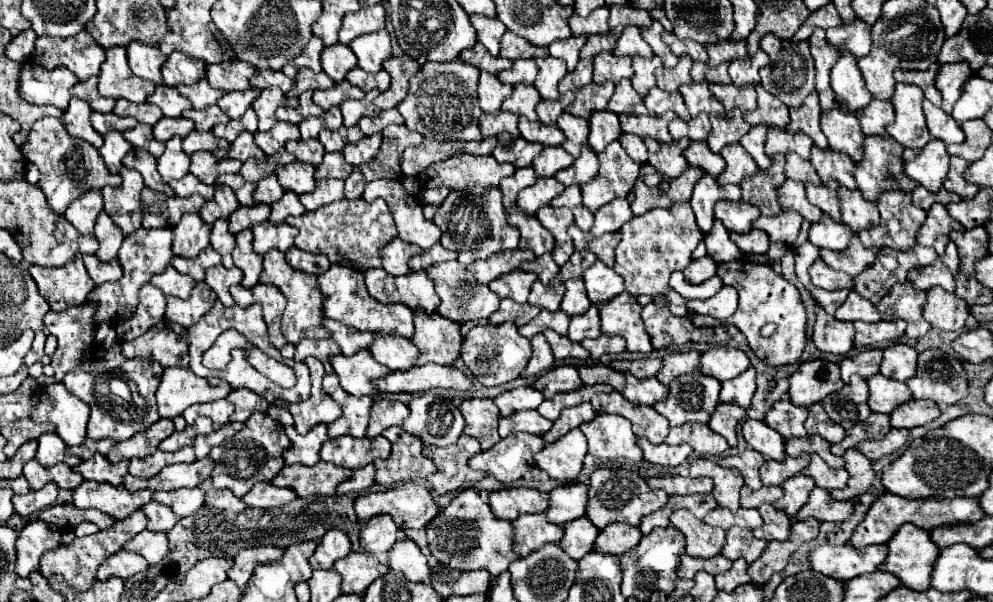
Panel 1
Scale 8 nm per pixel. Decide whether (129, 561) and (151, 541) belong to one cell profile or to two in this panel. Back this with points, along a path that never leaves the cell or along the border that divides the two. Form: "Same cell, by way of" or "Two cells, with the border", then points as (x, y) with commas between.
Two cells, with the border (123, 549), (132, 552), (137, 552), (140, 556), (143, 556), (148, 561), (149, 565)

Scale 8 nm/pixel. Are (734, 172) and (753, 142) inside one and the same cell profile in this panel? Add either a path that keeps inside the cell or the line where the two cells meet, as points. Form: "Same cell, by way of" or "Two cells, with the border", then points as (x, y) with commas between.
Two cells, with the border (739, 143), (744, 147), (744, 150), (748, 154), (750, 154), (750, 156), (752, 156), (754, 162), (758, 165), (759, 169)

